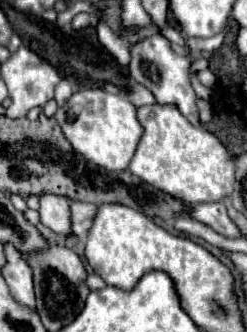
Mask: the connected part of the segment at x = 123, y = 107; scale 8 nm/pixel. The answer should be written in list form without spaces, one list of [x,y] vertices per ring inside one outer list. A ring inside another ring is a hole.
[[[89,88],[83,92],[77,92],[71,96],[71,100],[57,110],[55,120],[63,128],[67,140],[71,146],[85,156],[89,162],[95,162],[97,166],[119,172],[127,170],[137,144],[143,136],[143,126],[139,124],[135,116],[135,106],[129,102],[129,98],[121,94],[109,94],[101,88]]]

